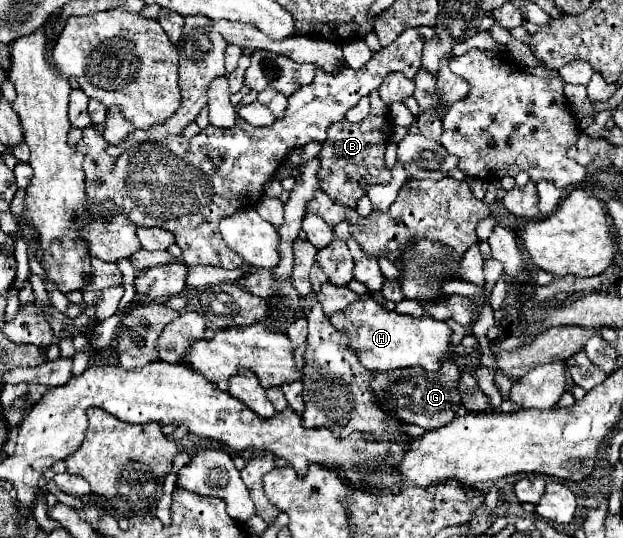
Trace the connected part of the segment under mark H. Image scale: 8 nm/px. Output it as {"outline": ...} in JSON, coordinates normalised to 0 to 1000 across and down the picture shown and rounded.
{"outline":[[[596,552],[576,556],[554,578],[554,586],[528,586],[538,612],[554,615],[573,667],[592,690],[628,690],[647,682],[679,682],[682,690],[701,693],[714,667],[724,667],[724,623],[727,615],[714,597],[701,597],[689,586],[660,589],[615,574]]]}

